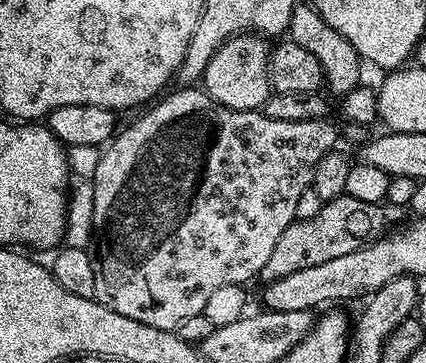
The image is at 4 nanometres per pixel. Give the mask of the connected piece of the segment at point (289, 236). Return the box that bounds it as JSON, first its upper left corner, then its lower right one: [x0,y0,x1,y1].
[262,195,385,282]

